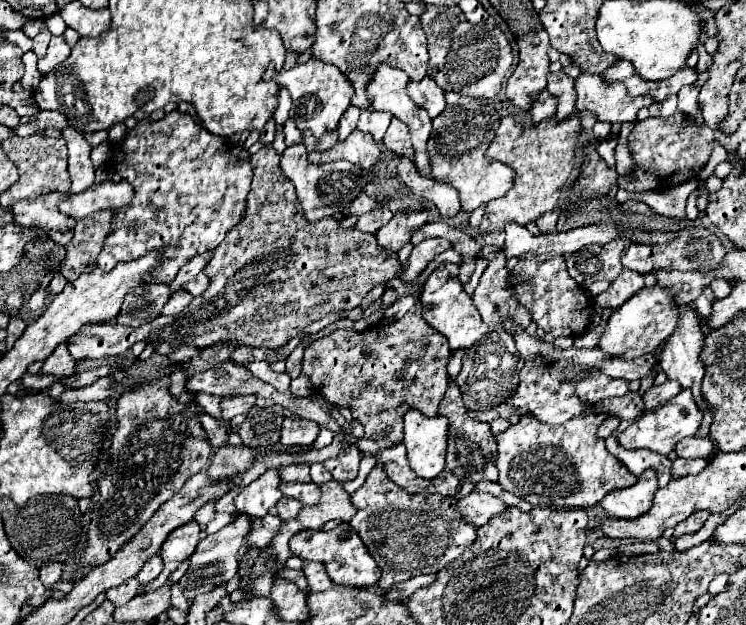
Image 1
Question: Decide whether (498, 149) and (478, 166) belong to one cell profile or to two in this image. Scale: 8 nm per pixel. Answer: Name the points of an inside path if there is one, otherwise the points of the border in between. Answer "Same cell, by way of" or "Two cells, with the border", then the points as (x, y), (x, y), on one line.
Two cells, with the border (514, 173), (514, 170), (506, 164), (499, 161), (490, 161), (485, 158), (487, 148), (494, 140), (500, 122)

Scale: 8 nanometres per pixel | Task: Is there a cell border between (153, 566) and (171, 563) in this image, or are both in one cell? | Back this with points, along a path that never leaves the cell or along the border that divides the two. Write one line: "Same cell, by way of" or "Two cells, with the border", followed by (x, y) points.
Two cells, with the border (140, 583), (144, 585), (151, 583), (163, 571), (164, 562), (159, 553)

